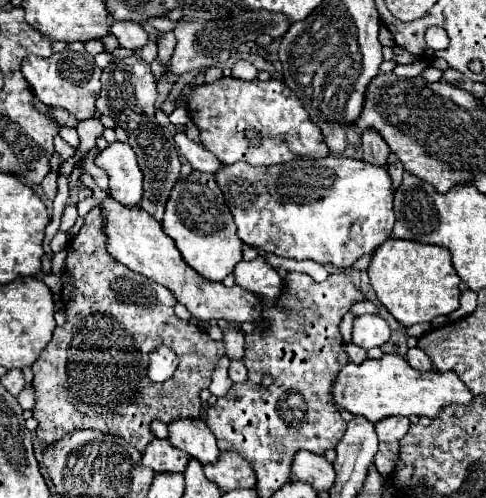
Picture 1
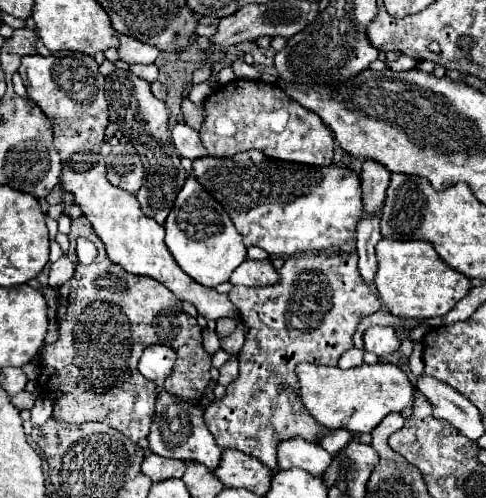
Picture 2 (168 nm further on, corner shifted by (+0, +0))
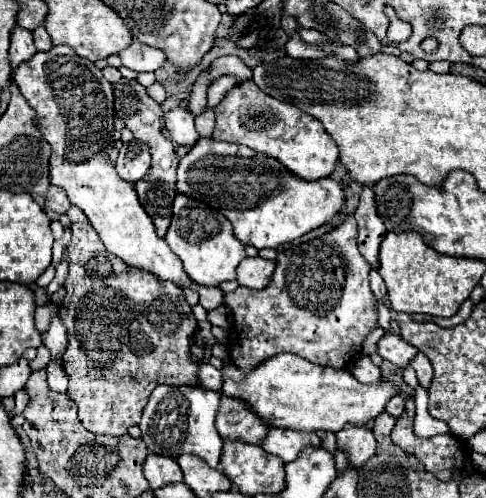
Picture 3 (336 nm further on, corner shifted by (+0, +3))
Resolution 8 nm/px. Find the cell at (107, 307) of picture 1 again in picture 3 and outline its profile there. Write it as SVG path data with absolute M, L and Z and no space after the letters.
M70 207L66 215L72 221L72 239L68 243L68 277L64 281L66 297L58 307L58 315L68 331L68 347L62 355L64 371L70 379L68 395L78 405L80 423L94 435L124 435L130 425L140 423L144 405L156 385L198 385L198 363L190 361L190 339L196 331L196 319L178 285L126 265L108 253L94 227L78 207Z

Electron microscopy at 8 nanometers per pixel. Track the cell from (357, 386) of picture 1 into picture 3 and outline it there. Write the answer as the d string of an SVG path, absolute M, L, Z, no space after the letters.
M280 353L266 361L262 361L250 373L242 373L234 363L224 363L222 367L222 395L240 399L250 411L254 411L266 425L294 429L294 431L332 431L338 433L346 423L360 423L366 425L370 419L376 419L386 403L398 393L398 387L390 381L382 381L378 385L364 385L354 379L354 375L346 369L332 369L314 365L308 359L294 355L294 353Z

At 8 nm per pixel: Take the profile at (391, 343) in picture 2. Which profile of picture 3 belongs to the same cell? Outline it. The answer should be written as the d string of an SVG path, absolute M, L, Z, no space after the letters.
M386 333L386 335L380 339L380 343L378 343L378 353L380 353L386 361L390 361L392 365L404 369L404 367L408 367L408 365L412 363L412 359L416 357L418 349L416 349L414 345L406 343L404 339L400 339L400 335L390 335L390 333Z

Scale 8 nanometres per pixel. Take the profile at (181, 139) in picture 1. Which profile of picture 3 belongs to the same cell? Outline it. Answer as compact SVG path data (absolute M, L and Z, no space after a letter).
M174 107L170 111L164 113L164 125L170 131L170 137L178 143L178 145L194 145L198 141L198 131L194 127L194 119L190 115L190 111Z

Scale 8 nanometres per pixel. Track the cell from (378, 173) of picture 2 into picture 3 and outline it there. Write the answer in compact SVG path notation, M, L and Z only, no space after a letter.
M362 187L360 205L354 213L358 221L358 247L360 255L366 259L370 267L378 267L378 249L386 235L386 227L382 219L376 215L376 205L372 201L372 187Z

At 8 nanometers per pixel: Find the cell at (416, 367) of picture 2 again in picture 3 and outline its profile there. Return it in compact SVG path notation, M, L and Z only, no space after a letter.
M420 385L416 387L416 395L414 395L414 401L416 401L416 417L414 417L414 433L418 437L434 437L434 435L440 435L440 433L450 433L448 431L448 425L440 423L438 419L434 419L430 413L428 413L428 393L426 389L422 389Z

